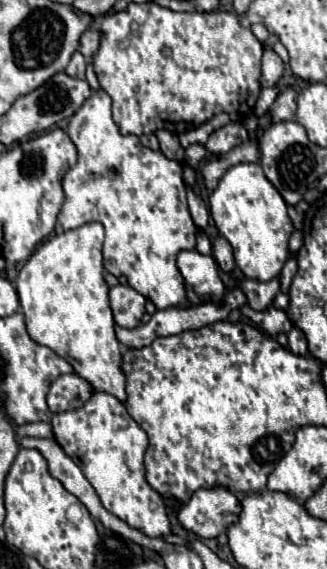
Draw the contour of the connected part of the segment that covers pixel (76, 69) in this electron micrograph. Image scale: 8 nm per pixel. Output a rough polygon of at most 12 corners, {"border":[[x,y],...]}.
{"border":[[75,52],[65,72],[73,78],[85,78],[85,58]]}

